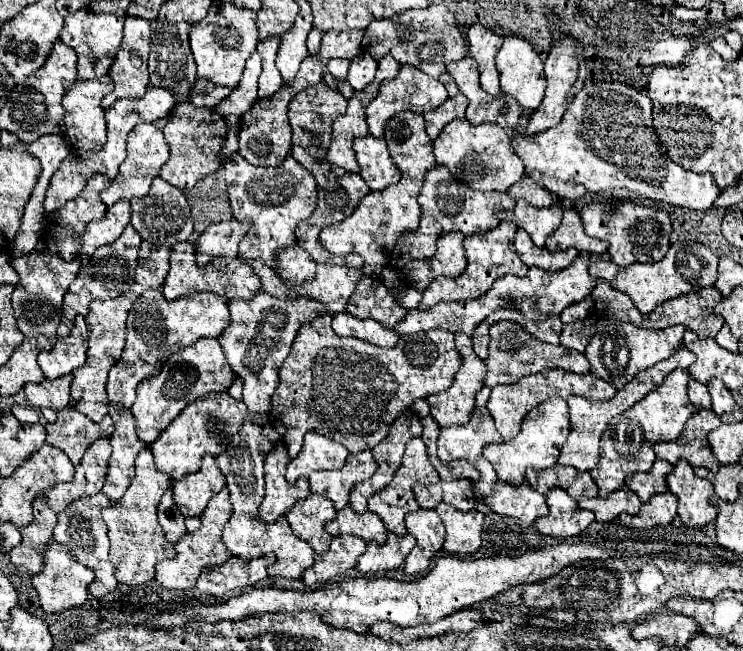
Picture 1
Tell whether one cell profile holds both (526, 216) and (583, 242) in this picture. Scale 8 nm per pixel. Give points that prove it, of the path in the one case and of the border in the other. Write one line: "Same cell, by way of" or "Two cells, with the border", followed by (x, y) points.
Two cells, with the border (546, 246), (548, 236), (550, 234), (553, 234), (553, 231), (556, 231), (557, 227), (561, 224), (562, 209)

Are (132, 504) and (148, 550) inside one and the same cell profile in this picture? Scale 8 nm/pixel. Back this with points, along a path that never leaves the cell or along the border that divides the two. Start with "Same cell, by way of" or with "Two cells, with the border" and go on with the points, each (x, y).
Same cell, by way of (143, 536)

